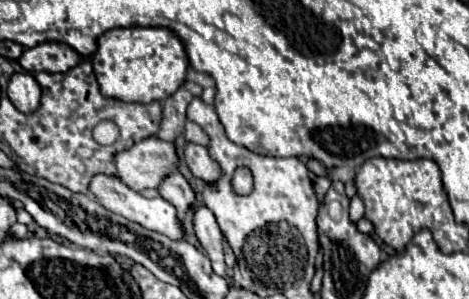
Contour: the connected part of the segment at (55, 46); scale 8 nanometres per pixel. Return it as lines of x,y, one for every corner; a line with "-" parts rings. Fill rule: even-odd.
57,41
39,43
31,49
25,49
19,57
19,63
25,71
69,71
69,67
75,67
79,61
79,53

